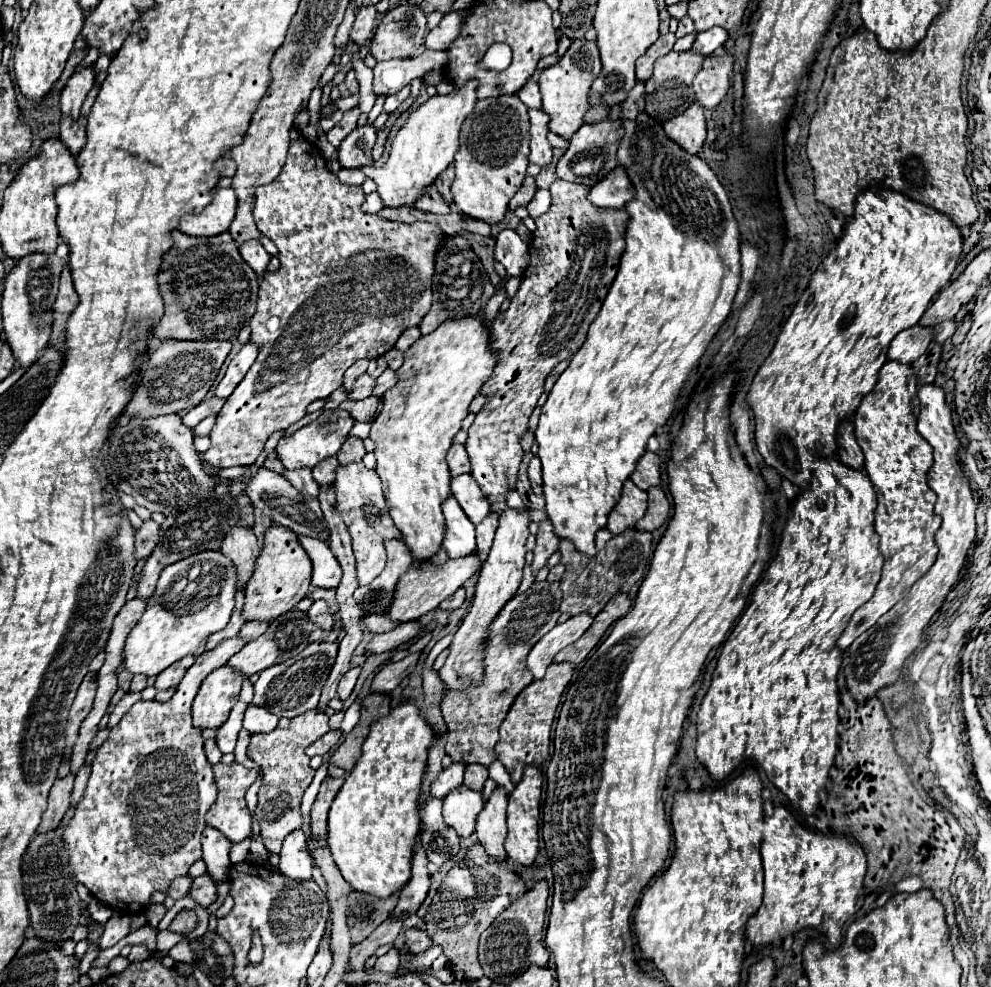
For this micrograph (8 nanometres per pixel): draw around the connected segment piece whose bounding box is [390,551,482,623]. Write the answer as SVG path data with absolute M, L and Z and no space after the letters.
M478 551L462 559L448 559L444 565L426 561L422 563L422 567L410 567L396 585L396 597L390 605L390 619L404 623L404 621L414 621L424 617L428 611L436 609L446 597L450 597L458 587L462 587L472 575L476 575L480 567L482 567L482 561Z

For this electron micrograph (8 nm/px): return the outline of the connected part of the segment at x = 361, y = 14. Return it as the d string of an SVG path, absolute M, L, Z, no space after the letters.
M362 7L356 15L354 27L350 31L350 39L354 39L358 45L364 45L372 33L374 33L374 25L376 25L376 7Z

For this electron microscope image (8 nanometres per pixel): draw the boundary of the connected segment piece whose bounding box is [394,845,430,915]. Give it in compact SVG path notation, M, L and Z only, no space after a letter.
M416 845L414 849L414 859L412 859L412 877L410 881L400 889L398 893L398 905L394 909L394 915L400 913L414 913L418 911L418 907L422 905L428 889L430 889L430 879L428 879L428 871L426 871L426 853L420 845Z

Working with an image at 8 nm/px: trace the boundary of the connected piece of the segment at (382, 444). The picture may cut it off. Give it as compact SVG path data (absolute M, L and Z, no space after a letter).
M468 315L460 319L448 319L438 329L422 335L408 351L404 351L404 365L396 371L398 383L382 395L382 411L370 423L370 439L376 443L376 473L382 479L382 491L390 517L404 535L404 543L410 547L416 561L430 559L444 539L444 515L442 499L450 495L450 471L446 453L452 445L452 437L458 433L464 417L468 415L470 401L480 393L488 375L496 363L496 351L490 347L490 331L482 315Z

